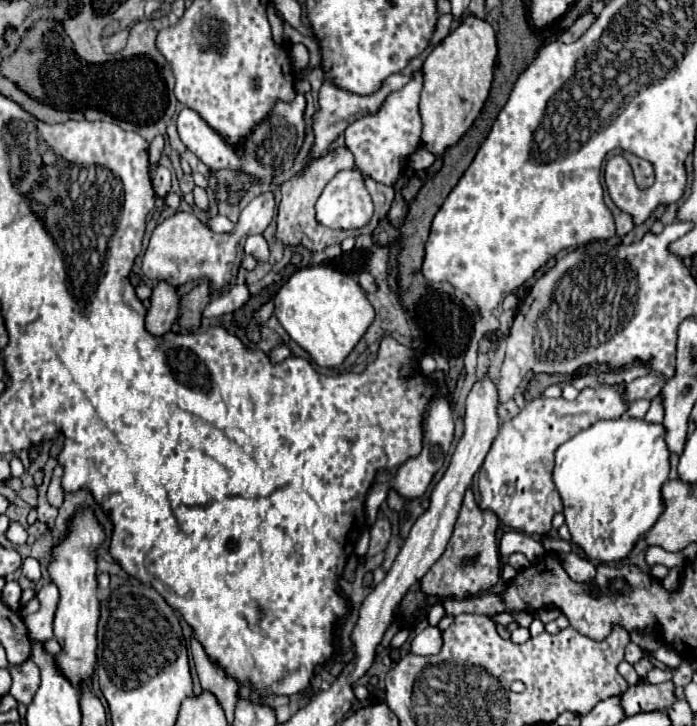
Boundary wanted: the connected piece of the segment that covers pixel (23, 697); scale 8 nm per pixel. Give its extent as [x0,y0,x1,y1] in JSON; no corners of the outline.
[9,659,39,705]

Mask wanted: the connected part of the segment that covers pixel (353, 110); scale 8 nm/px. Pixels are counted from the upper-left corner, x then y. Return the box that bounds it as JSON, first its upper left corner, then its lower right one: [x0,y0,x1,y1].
[311,73,411,157]

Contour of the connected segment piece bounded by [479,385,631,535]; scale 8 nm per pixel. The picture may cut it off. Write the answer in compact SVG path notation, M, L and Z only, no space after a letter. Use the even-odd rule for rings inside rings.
M599 385L583 389L577 399L567 401L537 397L525 405L525 409L511 421L501 425L497 439L493 441L485 463L479 471L479 507L493 511L499 521L521 533L549 533L551 519L563 509L559 493L553 485L553 457L561 443L575 437L579 431L591 427L601 419L619 419L629 409L625 389Z

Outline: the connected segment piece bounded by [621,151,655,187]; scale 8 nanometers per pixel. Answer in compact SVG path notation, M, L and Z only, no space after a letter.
M623 151L621 153L625 159L627 159L627 163L633 167L633 173L635 173L635 177L637 177L637 185L653 185L653 181L655 181L655 175L653 175L653 165L649 163L649 161L645 161L645 159L641 159L641 157L635 157L633 153L628 153Z

